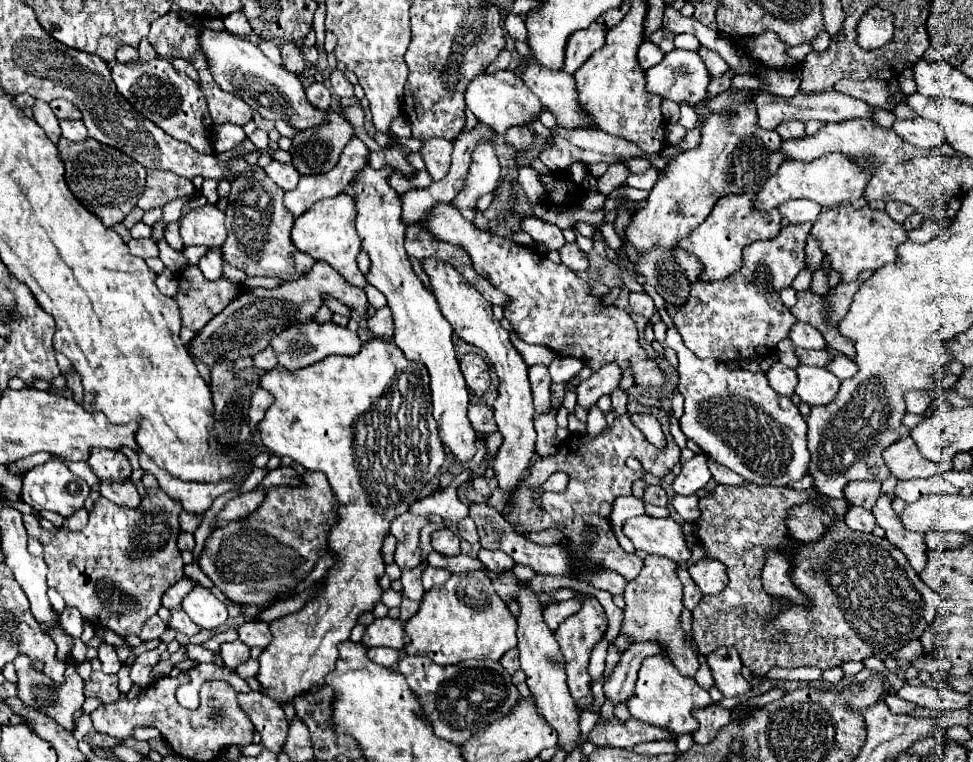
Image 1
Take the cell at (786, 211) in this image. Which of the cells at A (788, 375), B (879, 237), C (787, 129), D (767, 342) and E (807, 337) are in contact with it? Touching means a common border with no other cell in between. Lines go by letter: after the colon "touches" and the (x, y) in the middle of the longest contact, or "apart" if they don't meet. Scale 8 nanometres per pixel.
A: apart
B: touches (818, 216)
C: apart
D: touches (802, 222)
E: apart

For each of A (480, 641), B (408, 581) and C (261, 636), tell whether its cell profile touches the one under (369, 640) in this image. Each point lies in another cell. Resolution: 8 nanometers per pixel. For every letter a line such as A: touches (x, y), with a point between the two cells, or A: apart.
A: touches (405, 635)
B: apart
C: apart

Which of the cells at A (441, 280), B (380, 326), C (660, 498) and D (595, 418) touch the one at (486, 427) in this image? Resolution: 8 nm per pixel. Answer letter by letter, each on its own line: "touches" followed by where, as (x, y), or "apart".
A: touches (494, 419)
B: apart
C: apart
D: apart

